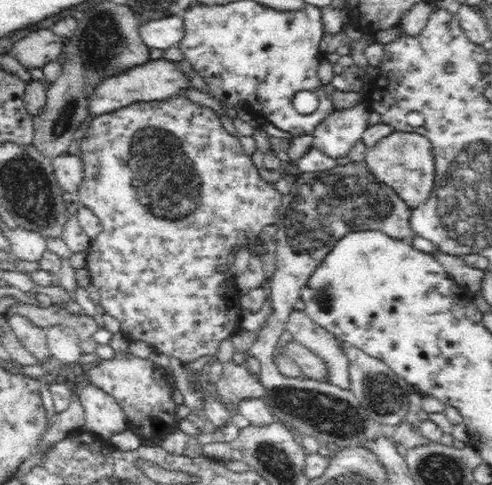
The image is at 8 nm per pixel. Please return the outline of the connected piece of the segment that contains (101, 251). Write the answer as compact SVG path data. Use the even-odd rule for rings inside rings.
M180 93L170 95L165 99L137 102L129 107L108 114L93 116L83 137L78 140L78 153L83 159L85 177L83 183L77 188L76 197L80 205L89 208L103 224L103 231L91 239L90 247L86 252L86 267L91 276L92 285L98 289L100 305L111 317L118 319L121 332L130 341L143 341L151 346L157 353L174 357L185 365L201 363L211 360L217 355L219 345L230 339L232 334L240 327L240 303L236 287L193 287L195 279L209 279L213 269L226 265L229 257L242 248L249 246L261 233L261 229L269 224L279 223L281 213L281 194L292 193L294 186L285 178L280 178L275 183L266 183L253 165L251 157L247 156L241 140L232 136L225 129L223 119L212 109L187 99Z

